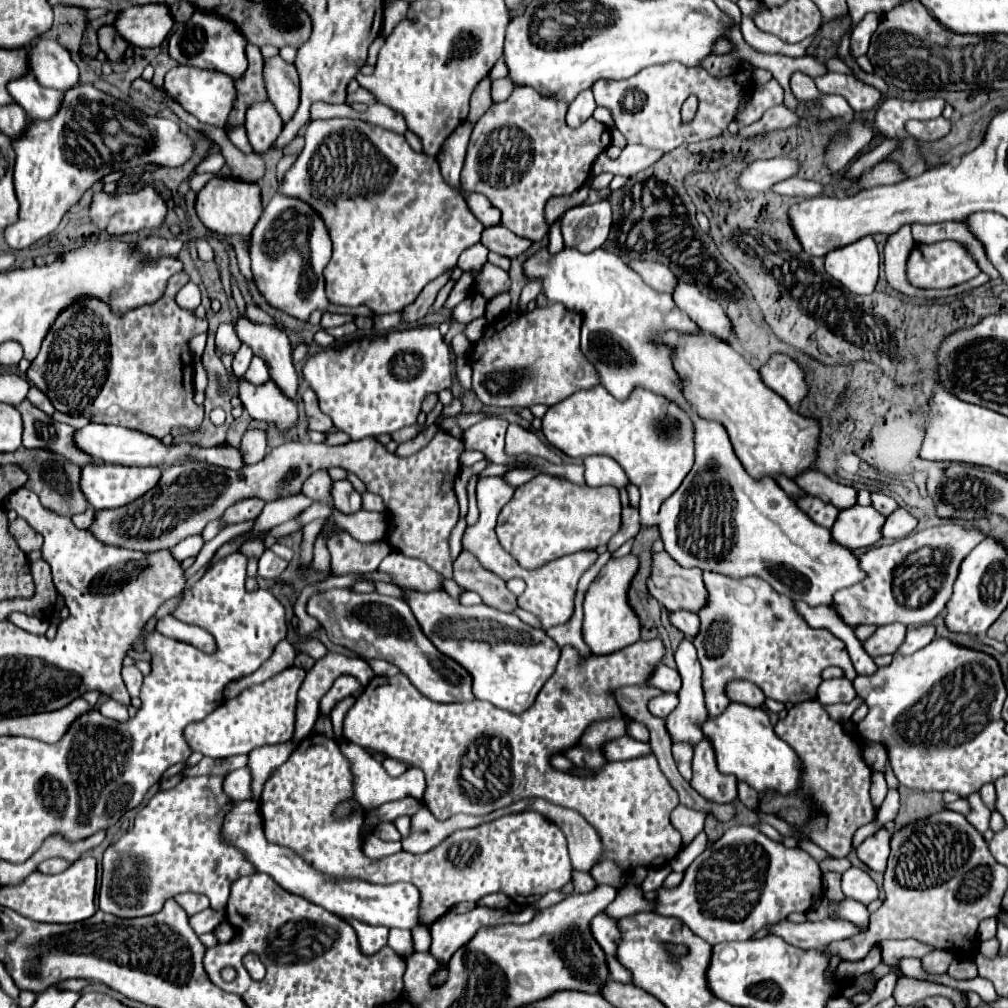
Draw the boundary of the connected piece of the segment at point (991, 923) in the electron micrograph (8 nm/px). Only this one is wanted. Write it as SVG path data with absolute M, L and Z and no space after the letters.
M995 917L985 919L985 921L979 925L979 941L993 939L995 933L997 933L997 919L995 919Z

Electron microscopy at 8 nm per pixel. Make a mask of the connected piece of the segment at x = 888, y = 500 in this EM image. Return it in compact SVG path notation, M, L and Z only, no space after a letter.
M873 493L873 495L871 495L871 499L873 499L873 507L875 507L879 513L883 513L885 517L887 517L887 515L891 515L895 509L899 509L897 501L895 501L893 497L889 497L889 495Z

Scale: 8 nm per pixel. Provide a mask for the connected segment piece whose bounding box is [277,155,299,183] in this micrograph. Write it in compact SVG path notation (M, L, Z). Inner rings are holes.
M285 155L285 157L281 157L281 161L277 163L277 181L279 183L283 183L283 173L287 173L291 169L291 165L295 163L297 157L299 155Z

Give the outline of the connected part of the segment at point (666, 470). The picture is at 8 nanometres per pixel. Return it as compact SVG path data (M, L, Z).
M605 387L581 389L553 405L543 417L543 435L569 457L609 455L641 491L639 525L657 527L659 507L671 497L693 467L693 425L679 407L647 389L635 389L627 401L617 401Z

